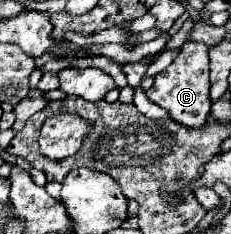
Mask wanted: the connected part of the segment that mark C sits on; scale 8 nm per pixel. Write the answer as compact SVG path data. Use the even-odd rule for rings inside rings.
M186 42L180 48L180 54L176 56L176 60L154 78L154 86L146 92L146 96L154 104L164 108L176 122L190 126L190 128L202 126L202 124L206 124L210 106L212 106L208 72L210 72L208 46L204 42Z

